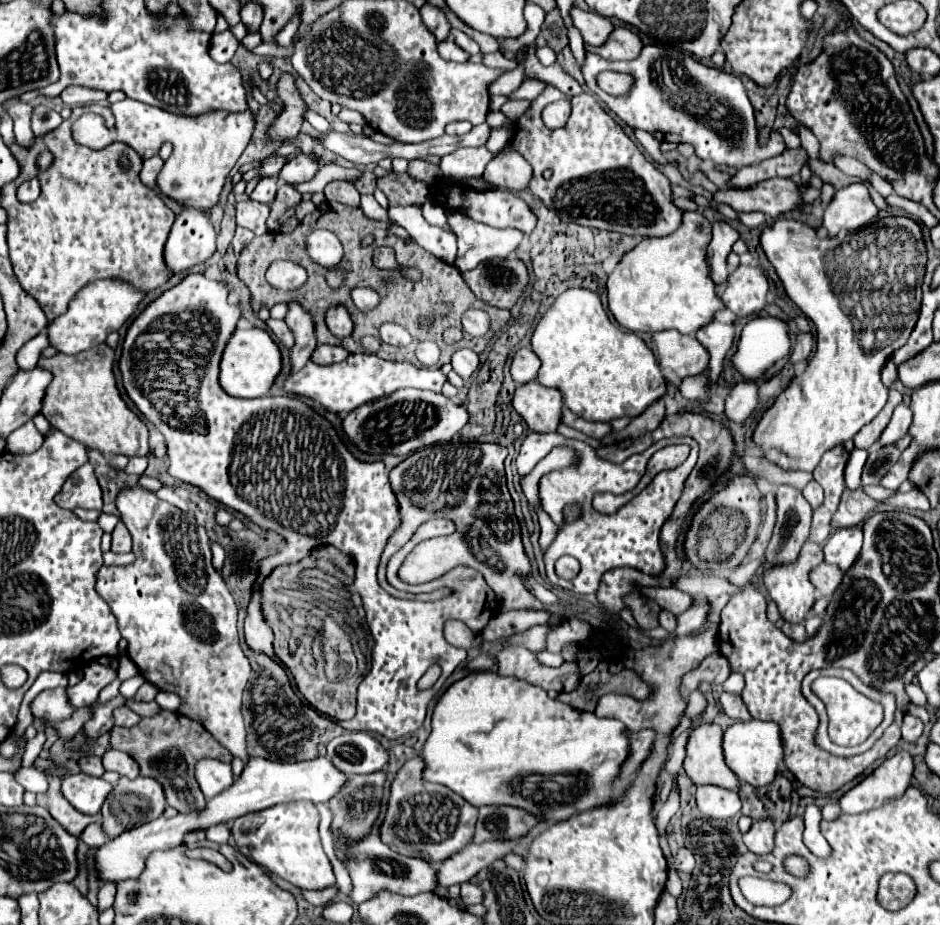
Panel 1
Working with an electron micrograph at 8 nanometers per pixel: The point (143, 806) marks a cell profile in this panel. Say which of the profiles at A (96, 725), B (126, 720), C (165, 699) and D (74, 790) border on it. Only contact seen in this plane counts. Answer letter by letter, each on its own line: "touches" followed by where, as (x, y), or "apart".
A: apart
B: apart
C: apart
D: touches (105, 799)

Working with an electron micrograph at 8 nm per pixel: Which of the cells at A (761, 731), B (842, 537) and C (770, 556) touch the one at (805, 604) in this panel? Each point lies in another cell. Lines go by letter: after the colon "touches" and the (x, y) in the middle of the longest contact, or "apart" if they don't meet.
A: apart
B: touches (823, 552)
C: touches (788, 563)

